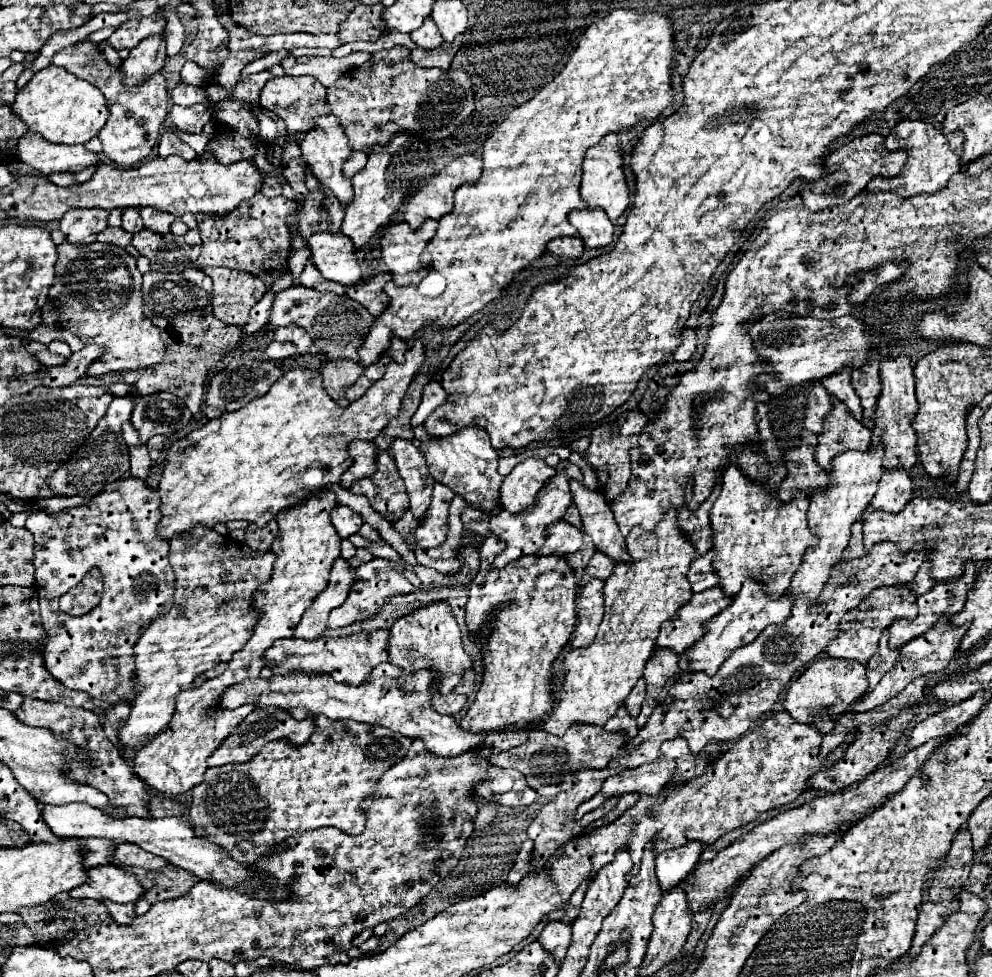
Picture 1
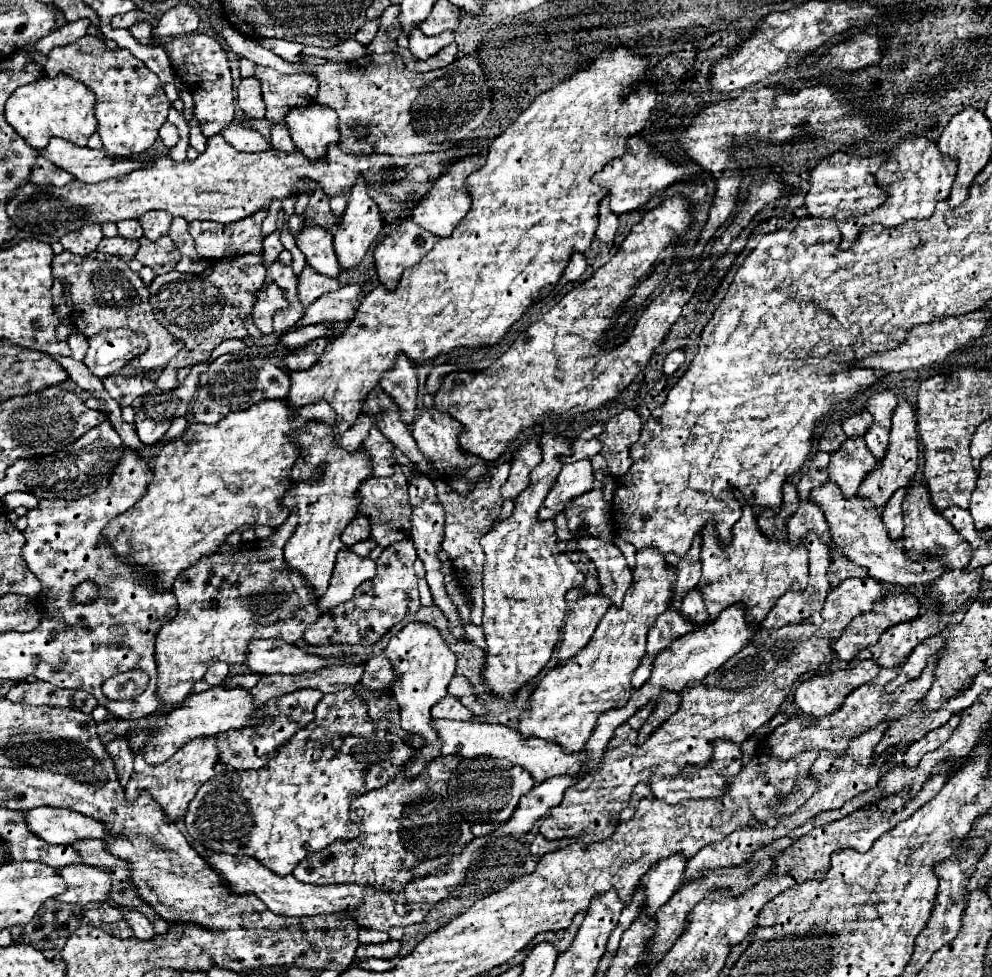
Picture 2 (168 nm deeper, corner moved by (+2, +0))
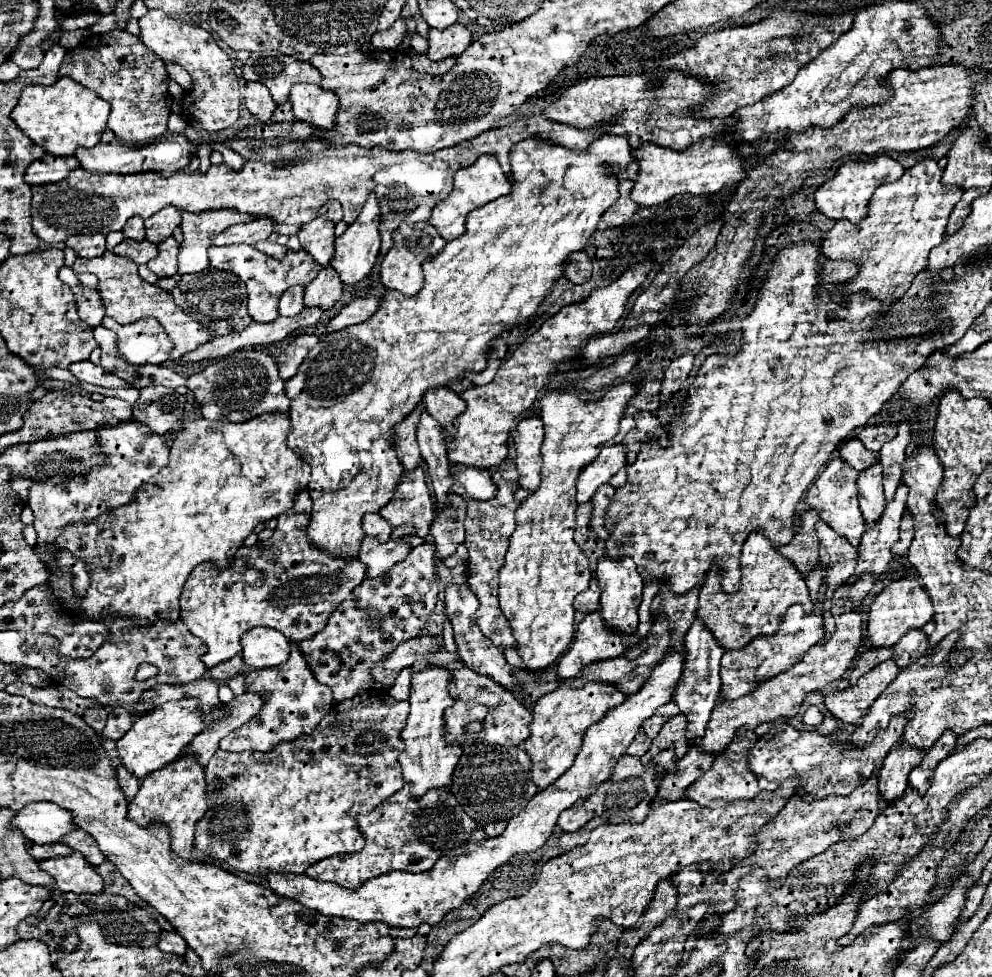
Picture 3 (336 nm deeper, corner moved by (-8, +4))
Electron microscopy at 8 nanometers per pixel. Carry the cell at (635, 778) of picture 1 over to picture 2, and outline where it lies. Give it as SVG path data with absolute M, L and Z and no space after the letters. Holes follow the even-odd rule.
M715 740L713 744L713 760L709 764L703 764L701 768L687 766L681 770L679 776L649 776L649 788L655 798L665 800L667 804L677 804L685 798L711 798L721 796L725 792L725 784L729 778L733 778L741 770L741 748L737 744L731 744L727 740Z

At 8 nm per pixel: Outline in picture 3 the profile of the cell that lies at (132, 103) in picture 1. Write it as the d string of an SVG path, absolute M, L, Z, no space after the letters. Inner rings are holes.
M119 28L89 36L77 48L67 50L59 76L73 78L111 104L107 126L119 140L129 144L149 144L167 132L167 118L171 112L167 104L169 76L163 60L149 48L143 48L137 36Z

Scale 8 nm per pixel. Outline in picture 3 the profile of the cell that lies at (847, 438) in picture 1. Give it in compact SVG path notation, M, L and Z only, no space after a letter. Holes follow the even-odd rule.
M873 464L871 468L863 470L859 474L859 508L863 512L867 528L879 520L885 508L885 498L883 498L883 484L881 484L881 464Z

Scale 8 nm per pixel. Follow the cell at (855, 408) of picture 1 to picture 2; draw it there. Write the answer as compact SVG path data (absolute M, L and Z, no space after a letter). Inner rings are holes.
M861 410L855 416L845 416L841 420L841 428L847 436L863 436L865 430L871 426L871 422L873 422L871 414L867 410Z

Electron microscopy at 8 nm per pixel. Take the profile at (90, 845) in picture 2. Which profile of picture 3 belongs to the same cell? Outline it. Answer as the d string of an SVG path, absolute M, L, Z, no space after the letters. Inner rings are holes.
M83 830L69 832L67 836L63 836L61 842L67 844L71 850L83 854L85 860L87 860L91 866L99 866L99 864L105 860L105 856L99 852L95 840L91 840L91 836L87 836L87 832L83 832Z

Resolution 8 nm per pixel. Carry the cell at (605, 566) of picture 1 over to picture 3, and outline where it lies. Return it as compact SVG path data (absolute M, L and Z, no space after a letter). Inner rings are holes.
M593 578L591 584L589 584L589 588L587 588L585 592L581 592L581 594L575 598L575 608L577 608L579 612L599 610L599 594L601 594L599 584L597 584L597 580Z

